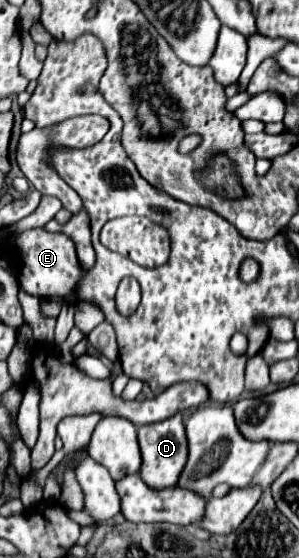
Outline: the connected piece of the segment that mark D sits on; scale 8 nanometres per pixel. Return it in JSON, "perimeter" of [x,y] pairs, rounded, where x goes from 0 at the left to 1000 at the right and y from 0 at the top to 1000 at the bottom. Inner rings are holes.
{"perimeter":[[[592,740],[552,754],[532,754],[518,762],[478,762],[465,765],[465,801],[478,815],[478,833],[472,833],[472,858],[498,873],[585,873],[599,862],[599,851],[625,830],[632,801],[625,801],[625,780],[619,780],[619,762],[612,762],[612,744]]]}

